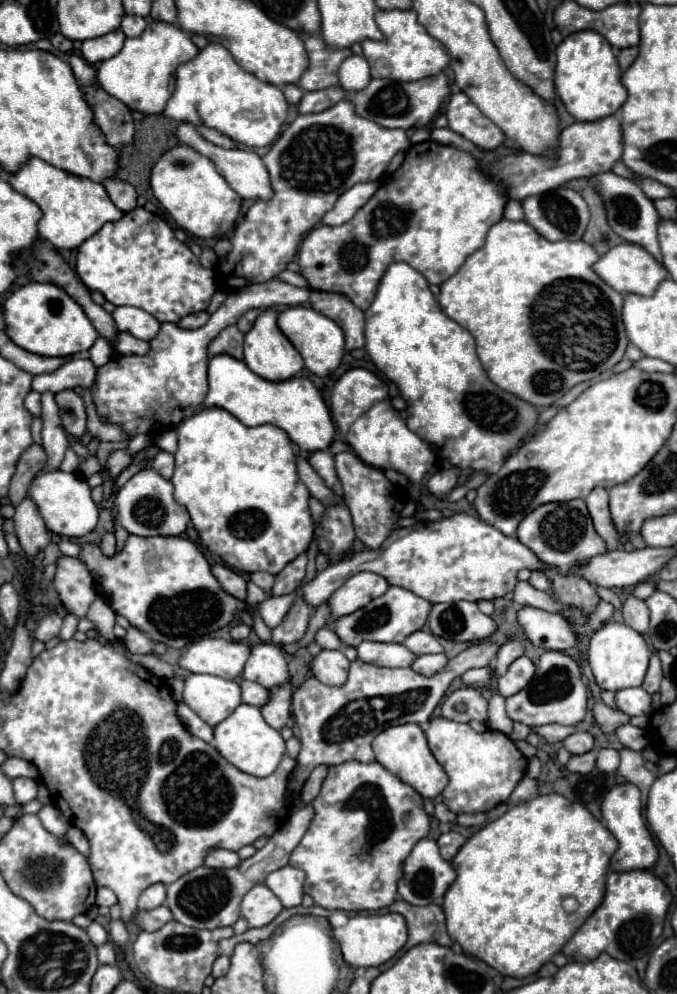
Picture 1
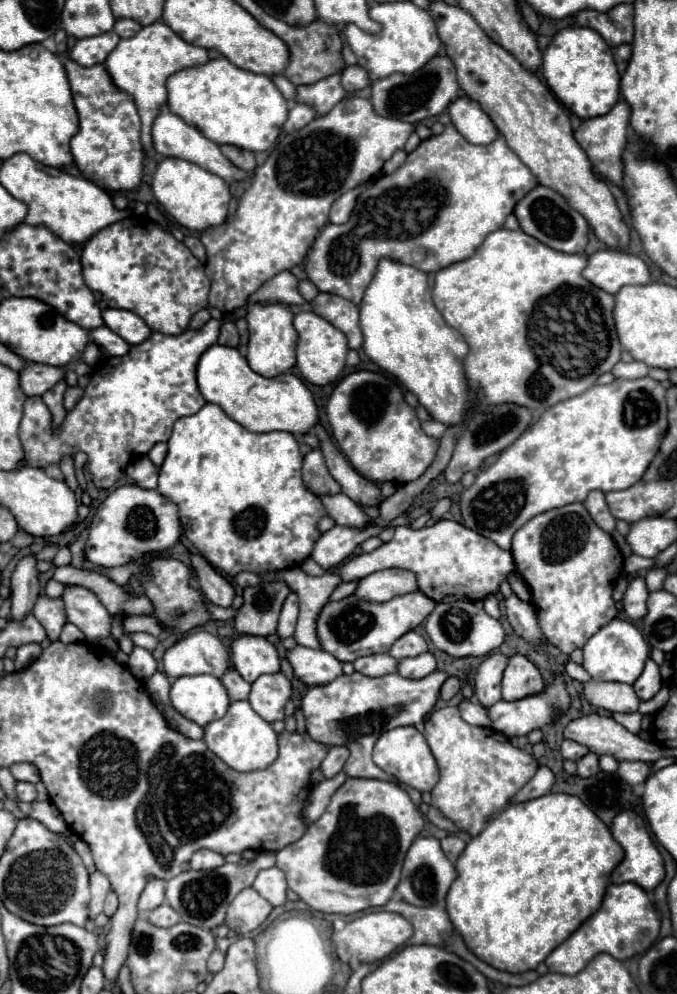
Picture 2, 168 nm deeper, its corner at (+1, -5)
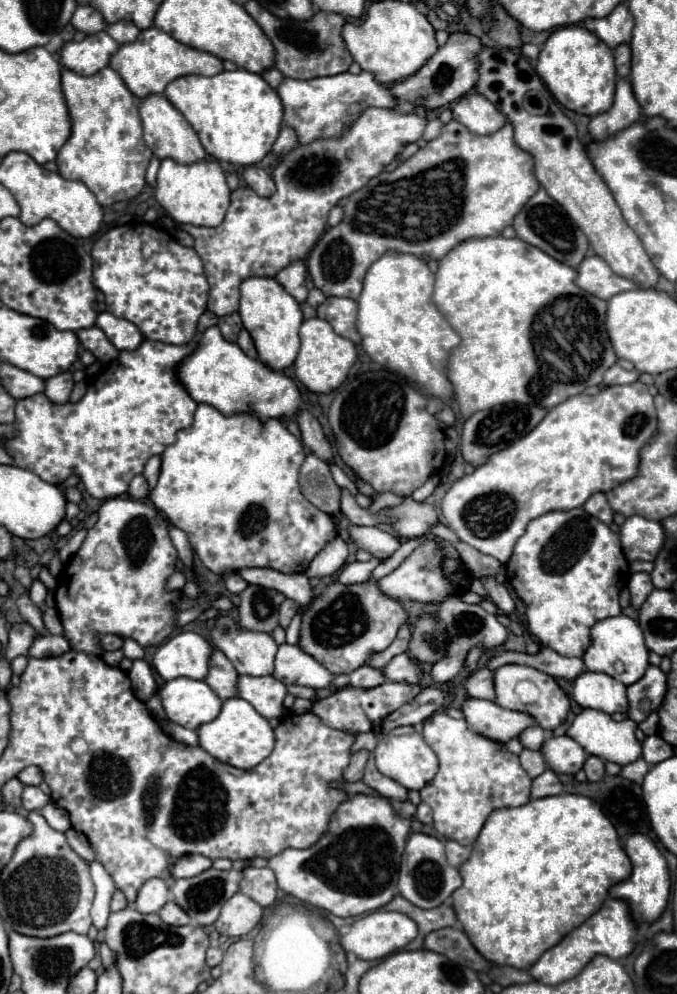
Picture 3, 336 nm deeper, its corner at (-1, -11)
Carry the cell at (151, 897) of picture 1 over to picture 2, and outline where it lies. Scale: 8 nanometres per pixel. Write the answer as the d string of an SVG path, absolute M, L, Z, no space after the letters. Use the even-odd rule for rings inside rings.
M150 879L140 895L138 909L140 911L152 911L158 905L164 903L164 881L162 879Z

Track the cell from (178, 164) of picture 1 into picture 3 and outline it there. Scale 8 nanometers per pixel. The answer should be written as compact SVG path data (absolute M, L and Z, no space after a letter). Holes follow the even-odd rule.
M164 159L158 169L156 201L166 209L166 213L176 223L218 227L224 221L226 209L230 205L230 189L226 185L226 177L216 159L200 161L192 165L178 165L172 159Z

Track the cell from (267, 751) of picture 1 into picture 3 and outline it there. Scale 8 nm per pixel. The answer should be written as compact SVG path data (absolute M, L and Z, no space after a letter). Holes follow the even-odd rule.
M240 697L226 699L220 715L214 721L198 727L198 737L200 737L200 747L206 749L212 757L244 771L256 767L274 751L274 731L270 723L262 715L258 715L248 701Z

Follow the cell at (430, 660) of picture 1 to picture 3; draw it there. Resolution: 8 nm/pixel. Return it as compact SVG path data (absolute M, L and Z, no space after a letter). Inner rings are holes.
M398 655L382 669L386 673L388 681L398 681L398 683L420 683L422 679L422 669L416 661L412 661L408 655Z

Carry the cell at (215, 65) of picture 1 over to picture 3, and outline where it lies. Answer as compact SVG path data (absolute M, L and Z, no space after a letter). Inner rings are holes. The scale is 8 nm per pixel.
M244 69L222 71L212 77L178 77L166 87L164 97L186 117L204 149L218 161L228 161L232 165L244 167L260 163L282 129L284 107L278 93L262 75Z

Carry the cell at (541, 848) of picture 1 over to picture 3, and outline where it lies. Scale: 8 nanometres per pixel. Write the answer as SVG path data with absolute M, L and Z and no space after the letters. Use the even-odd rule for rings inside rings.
M554 795L554 797L544 797L544 799L534 799L522 807L510 807L510 809L496 809L486 825L482 827L474 847L472 847L472 855L468 857L468 861L464 861L460 865L460 875L464 879L462 887L456 889L452 893L452 907L456 911L458 921L462 923L464 933L468 935L470 943L476 947L476 951L490 963L498 965L498 967L514 967L514 969L530 969L544 951L552 949L558 941L562 941L572 929L576 929L578 925L582 925L588 917L592 917L600 907L602 901L608 895L608 887L612 887L618 881L624 881L630 875L630 859L626 857L618 833L614 829L614 825L610 823L610 819L602 813L602 809L588 797L582 795Z

